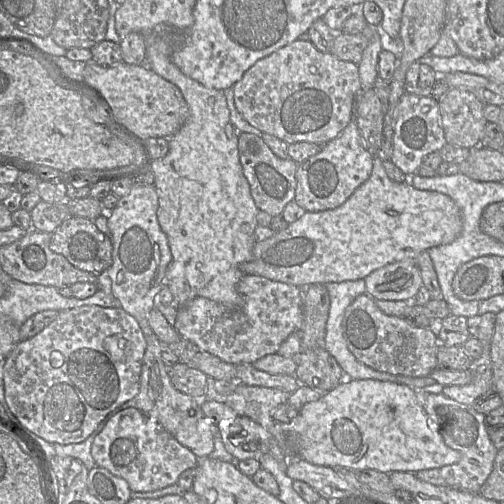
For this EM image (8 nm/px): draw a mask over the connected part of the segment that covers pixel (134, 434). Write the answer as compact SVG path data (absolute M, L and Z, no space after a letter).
M129 407L112 416L94 438L91 455L96 466L127 481L132 492L152 492L177 483L179 476L197 466L198 457L180 444L154 418Z

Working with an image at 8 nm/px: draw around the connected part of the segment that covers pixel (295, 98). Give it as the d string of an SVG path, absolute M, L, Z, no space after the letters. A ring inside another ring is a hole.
M296 40L258 60L233 86L234 104L253 127L287 144L310 142L325 145L346 128L354 118L354 104L361 92L358 65L343 61L330 52L319 51L311 41Z

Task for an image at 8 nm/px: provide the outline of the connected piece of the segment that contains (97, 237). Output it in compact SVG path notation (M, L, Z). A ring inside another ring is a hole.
M70 215L51 234L50 249L63 255L76 268L99 276L113 263L113 244L109 235L101 232L94 221Z

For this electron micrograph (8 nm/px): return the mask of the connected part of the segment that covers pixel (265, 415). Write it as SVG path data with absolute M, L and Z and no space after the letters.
M238 385L227 397L226 405L234 409L238 416L247 417L259 423L270 432L272 425L272 411L281 404L288 402L291 393L277 388Z

